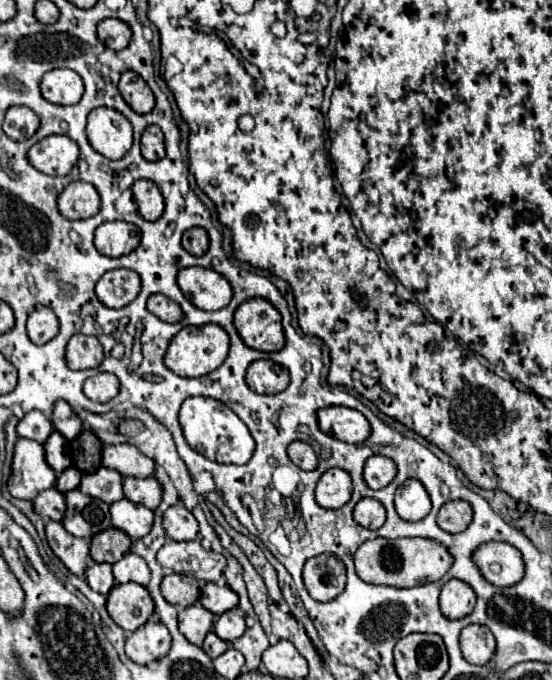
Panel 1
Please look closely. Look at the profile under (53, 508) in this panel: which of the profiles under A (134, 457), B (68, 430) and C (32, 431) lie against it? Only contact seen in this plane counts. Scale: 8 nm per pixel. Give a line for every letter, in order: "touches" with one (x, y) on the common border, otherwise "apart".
A: apart
B: apart
C: apart

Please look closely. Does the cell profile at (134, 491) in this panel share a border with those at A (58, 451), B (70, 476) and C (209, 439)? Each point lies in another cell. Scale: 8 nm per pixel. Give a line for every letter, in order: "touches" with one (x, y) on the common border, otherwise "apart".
A: apart
B: apart
C: apart

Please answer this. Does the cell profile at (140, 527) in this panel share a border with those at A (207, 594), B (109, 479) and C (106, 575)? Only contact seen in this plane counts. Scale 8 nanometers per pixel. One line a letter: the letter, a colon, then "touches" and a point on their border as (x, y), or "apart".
A: apart
B: touches (117, 501)
C: apart

